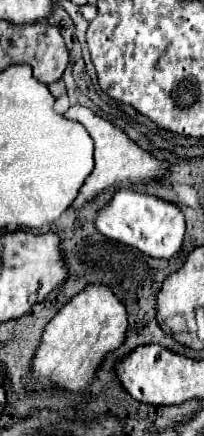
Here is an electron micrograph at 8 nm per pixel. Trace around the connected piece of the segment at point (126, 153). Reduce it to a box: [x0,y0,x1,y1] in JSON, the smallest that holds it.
[66,105,168,209]

